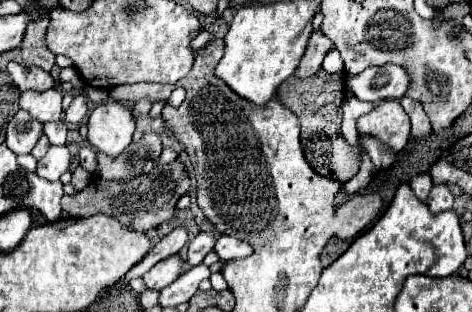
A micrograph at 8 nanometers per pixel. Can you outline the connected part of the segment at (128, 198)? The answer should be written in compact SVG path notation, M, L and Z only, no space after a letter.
M176 159L172 163L154 165L150 173L144 173L130 181L108 183L104 179L100 181L100 177L94 173L90 177L90 183L82 191L78 191L72 197L70 195L62 197L62 209L72 217L90 217L96 213L104 213L104 215L116 217L118 221L122 221L134 231L150 231L174 215L178 199L188 189L190 189L190 177L186 173L186 165L180 159Z

